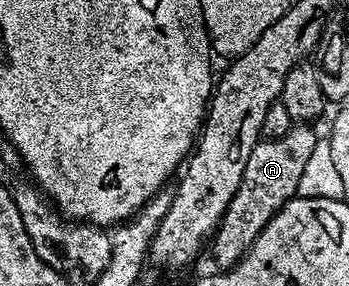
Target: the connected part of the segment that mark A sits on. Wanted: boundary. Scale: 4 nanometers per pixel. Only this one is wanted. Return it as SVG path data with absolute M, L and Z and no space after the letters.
M295 123L294 127L288 130L288 134L280 138L259 139L252 154L248 154L248 166L244 166L240 190L232 194L232 202L228 202L228 210L224 210L222 220L212 237L214 260L219 269L233 268L252 246L252 242L256 242L270 219L298 195L304 166L308 163L312 150L316 150L320 139L319 133L314 133L310 128L313 127L309 123Z

